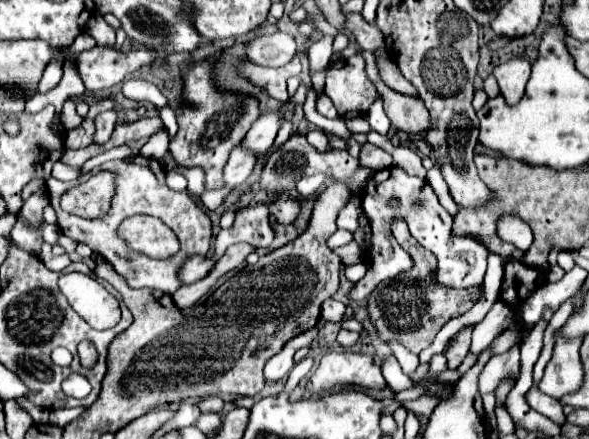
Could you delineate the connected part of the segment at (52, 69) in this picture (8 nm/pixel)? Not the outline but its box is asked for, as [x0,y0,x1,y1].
[38,47,67,93]

